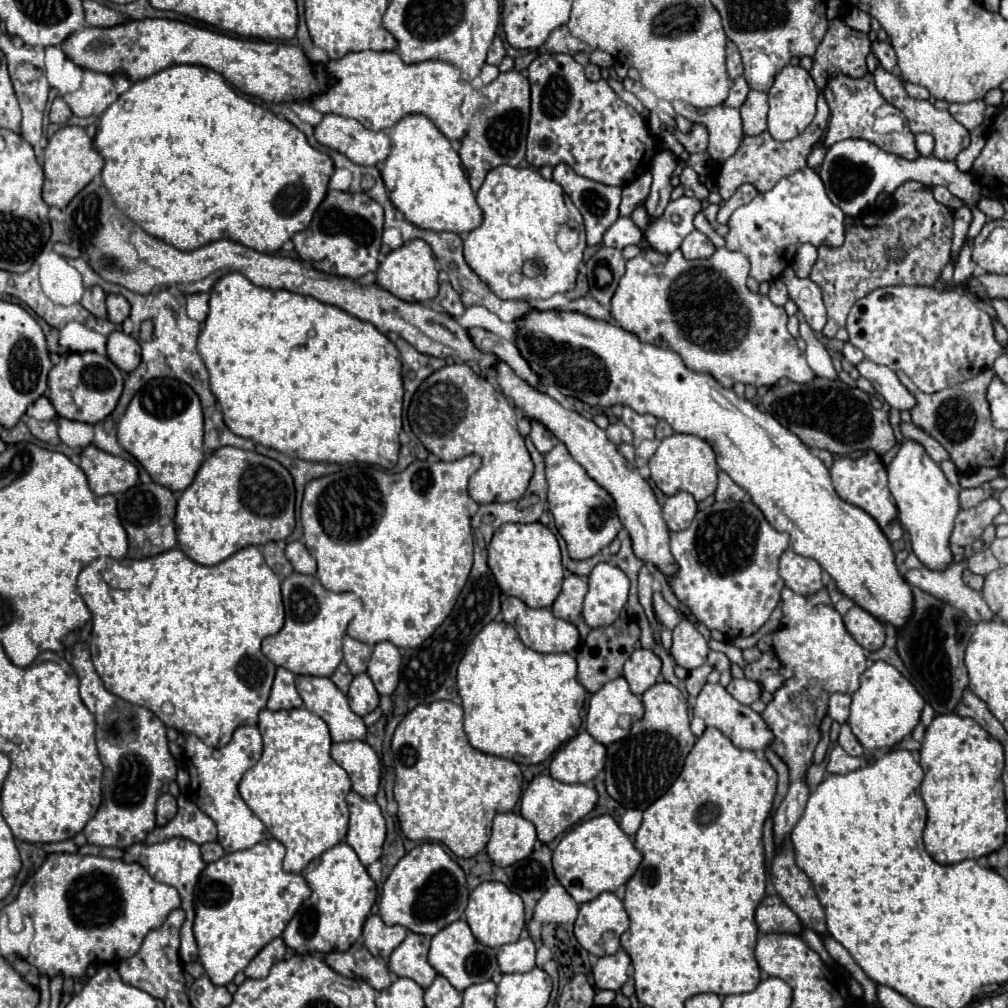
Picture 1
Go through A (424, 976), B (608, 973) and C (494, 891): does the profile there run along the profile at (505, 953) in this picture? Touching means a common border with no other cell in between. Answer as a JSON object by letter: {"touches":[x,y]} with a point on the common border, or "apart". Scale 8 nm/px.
{"A":"apart","B":"apart","C":{"touches":[509,942]}}

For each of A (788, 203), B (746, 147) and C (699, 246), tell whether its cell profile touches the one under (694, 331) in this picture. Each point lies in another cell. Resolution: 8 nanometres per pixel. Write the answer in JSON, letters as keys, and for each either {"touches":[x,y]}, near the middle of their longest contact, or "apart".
{"A":{"touches":[743,255]},"B":"apart","C":{"touches":[695,259]}}

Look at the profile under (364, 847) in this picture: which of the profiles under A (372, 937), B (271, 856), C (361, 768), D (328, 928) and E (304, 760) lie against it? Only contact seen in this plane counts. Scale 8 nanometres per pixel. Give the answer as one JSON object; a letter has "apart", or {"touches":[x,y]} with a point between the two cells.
{"A":"apart","B":"apart","C":{"touches":[362,795]},"D":{"touches":[355,853]},"E":{"touches":[348,815]}}

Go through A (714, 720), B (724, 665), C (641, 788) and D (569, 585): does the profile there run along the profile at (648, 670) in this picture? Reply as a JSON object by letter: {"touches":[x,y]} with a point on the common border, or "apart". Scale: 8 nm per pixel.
{"A":"apart","B":"apart","C":{"touches":[649,687]},"D":"apart"}

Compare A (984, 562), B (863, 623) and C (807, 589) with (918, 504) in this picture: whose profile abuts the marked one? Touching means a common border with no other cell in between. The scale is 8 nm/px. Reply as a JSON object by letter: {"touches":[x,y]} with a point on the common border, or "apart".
{"A":"apart","B":"apart","C":"apart"}

